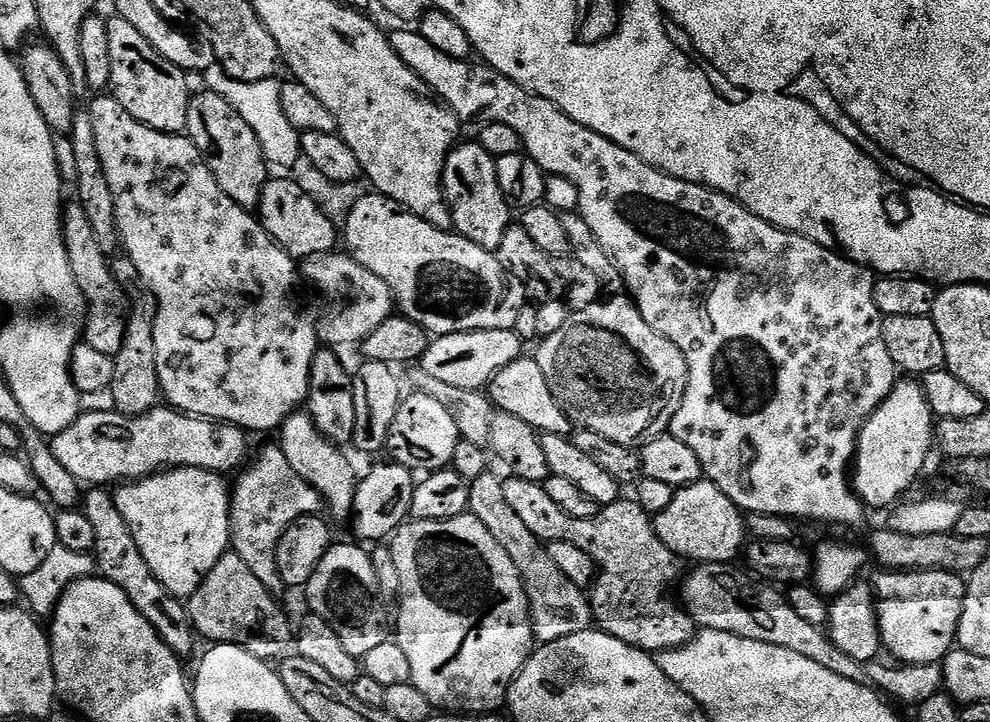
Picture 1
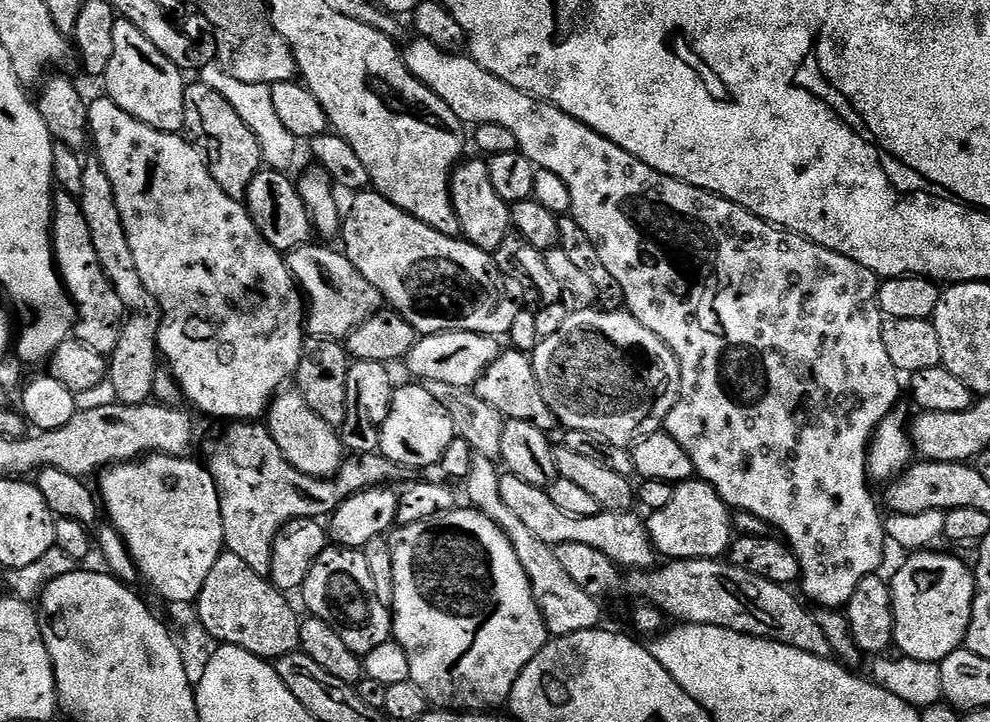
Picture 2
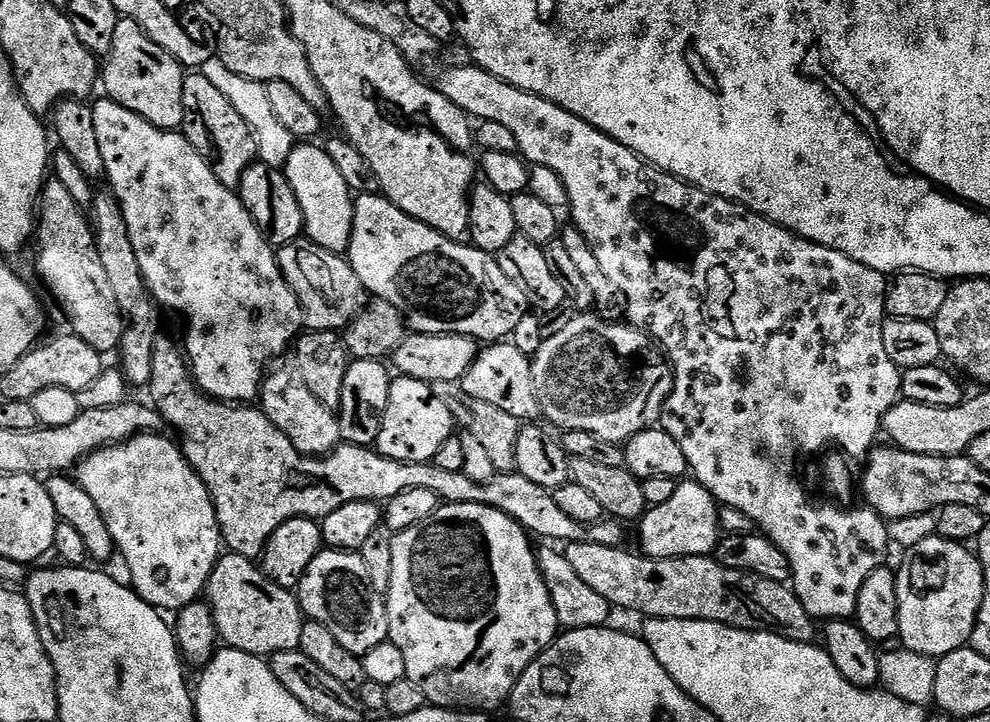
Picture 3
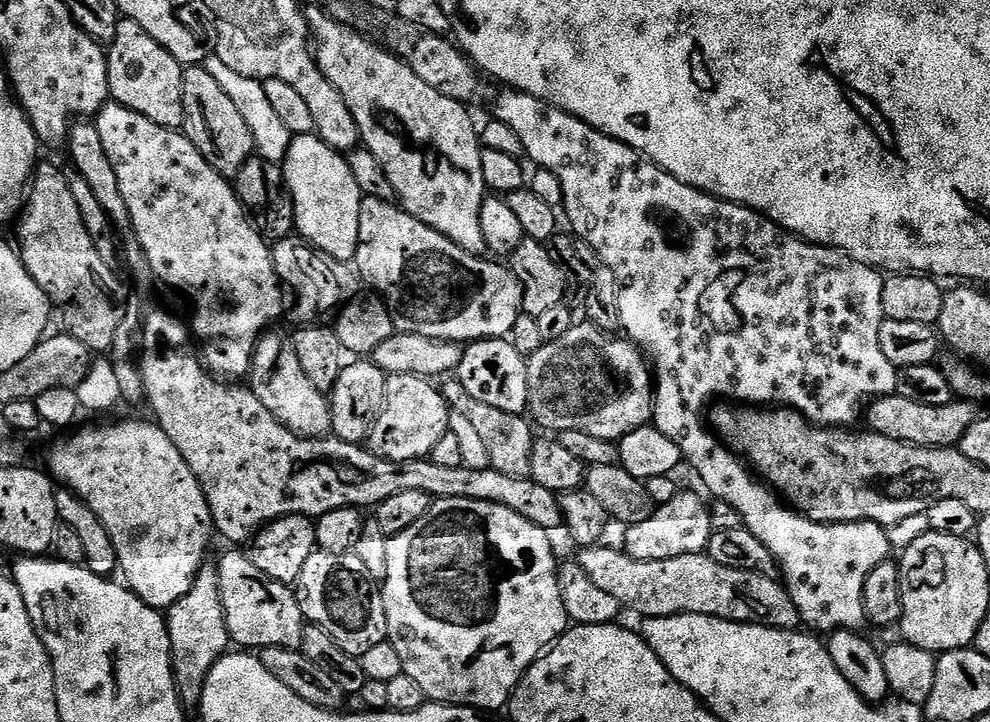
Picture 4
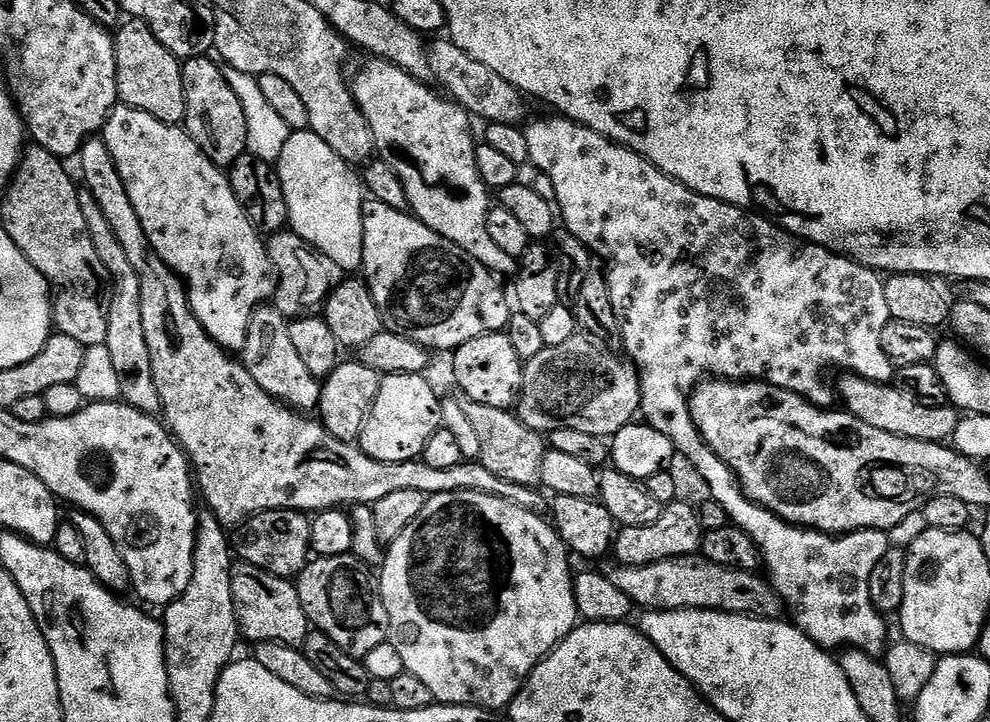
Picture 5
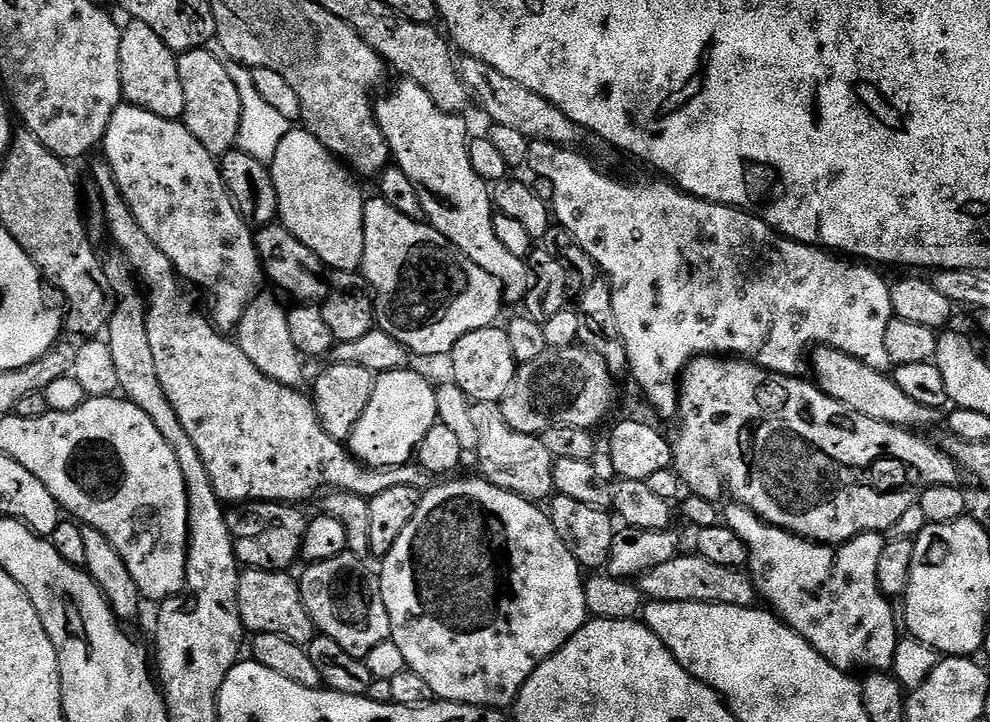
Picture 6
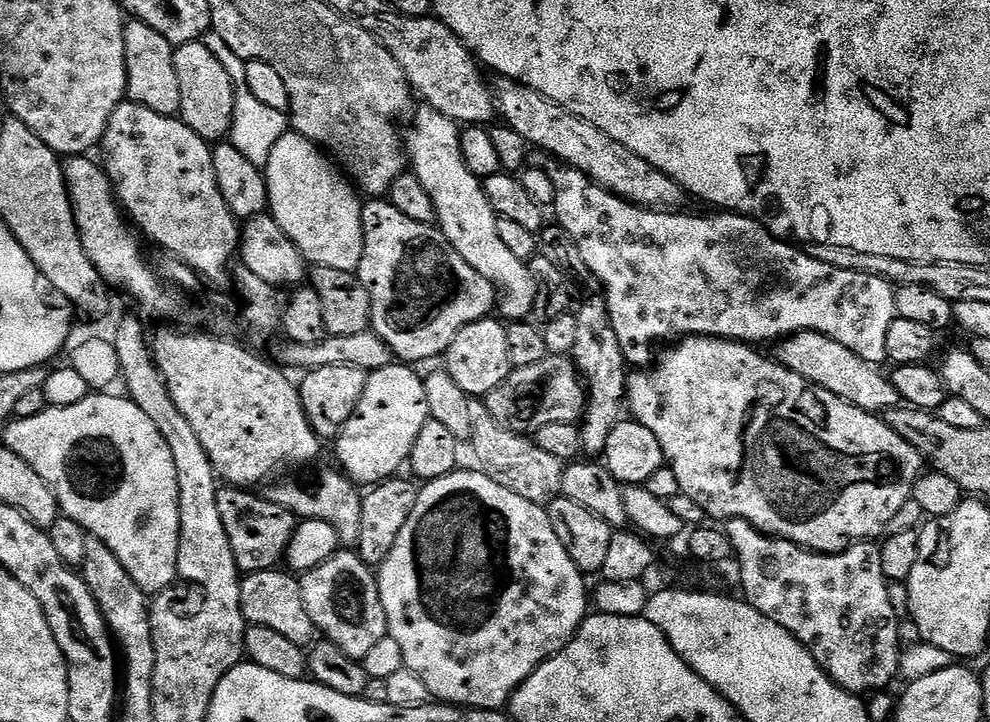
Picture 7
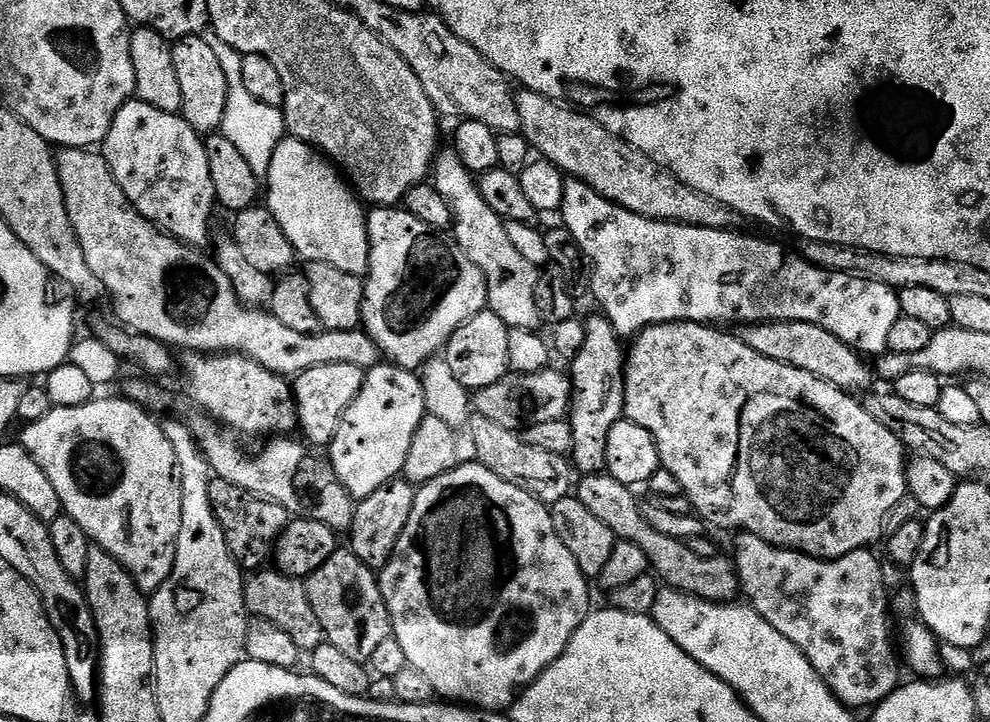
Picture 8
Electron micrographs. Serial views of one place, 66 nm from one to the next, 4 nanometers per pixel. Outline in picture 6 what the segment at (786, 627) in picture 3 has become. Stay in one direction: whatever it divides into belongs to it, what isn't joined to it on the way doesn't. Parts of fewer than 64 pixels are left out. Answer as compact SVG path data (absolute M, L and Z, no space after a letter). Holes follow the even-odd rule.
M681 554L670 558L670 562L662 562L662 566L654 566L654 570L639 577L638 587L648 600L658 602L710 602L750 608L758 600L758 593L747 571L718 566L695 554Z

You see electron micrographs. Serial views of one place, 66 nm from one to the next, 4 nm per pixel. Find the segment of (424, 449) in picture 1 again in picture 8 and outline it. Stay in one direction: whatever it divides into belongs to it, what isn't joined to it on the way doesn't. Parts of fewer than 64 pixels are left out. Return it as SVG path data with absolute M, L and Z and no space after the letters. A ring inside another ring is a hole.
M381 362L365 371L362 390L358 390L358 398L354 398L354 402L346 410L330 445L330 463L334 474L338 474L338 482L346 486L353 501L358 502L374 494L378 486L386 486L386 482L397 479L403 473L406 453L410 450L410 442L414 442L414 430L418 430L425 415L422 386L415 371L398 368L391 362Z

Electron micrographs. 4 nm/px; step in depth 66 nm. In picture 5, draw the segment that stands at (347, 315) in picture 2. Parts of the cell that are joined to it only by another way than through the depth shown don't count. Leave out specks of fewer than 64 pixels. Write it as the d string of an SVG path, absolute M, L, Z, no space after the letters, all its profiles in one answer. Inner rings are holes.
M281 230L267 237L266 247L276 282L274 306L283 316L303 318L323 305L338 280L338 269L326 257L308 247L297 232Z

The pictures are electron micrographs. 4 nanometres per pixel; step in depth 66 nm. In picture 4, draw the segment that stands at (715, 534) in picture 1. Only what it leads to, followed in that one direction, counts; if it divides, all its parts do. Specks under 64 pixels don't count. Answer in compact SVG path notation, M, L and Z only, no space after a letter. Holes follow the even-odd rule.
M688 490L680 491L670 502L659 505L656 511L646 518L646 522L627 525L623 529L623 551L630 558L638 558L642 562L658 562L662 558L682 558L682 554L701 554L707 549L713 530L711 514L705 497Z

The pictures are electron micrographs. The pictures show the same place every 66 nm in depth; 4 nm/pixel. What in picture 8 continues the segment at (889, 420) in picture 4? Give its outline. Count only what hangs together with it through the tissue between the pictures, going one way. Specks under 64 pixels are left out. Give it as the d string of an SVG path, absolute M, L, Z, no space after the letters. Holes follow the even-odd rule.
M771 320L765 324L743 325L738 335L742 342L746 342L746 346L750 346L750 350L762 354L762 358L774 358L774 362L806 370L806 374L814 374L814 378L822 378L822 382L840 388L843 392L864 394L873 387L874 372L869 365L868 368L864 365L865 357L846 346L842 338L834 338L830 330L822 330L822 326L814 326L810 322Z

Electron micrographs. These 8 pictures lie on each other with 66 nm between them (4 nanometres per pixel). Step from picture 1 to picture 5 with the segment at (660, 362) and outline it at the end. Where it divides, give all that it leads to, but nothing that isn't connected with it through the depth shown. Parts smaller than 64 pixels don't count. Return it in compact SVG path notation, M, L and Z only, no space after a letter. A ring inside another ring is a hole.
M577 334L558 346L545 347L540 354L527 360L520 398L516 401L514 411L521 422L530 426L530 430L541 434L569 428L611 438L618 434L618 430L637 419L640 412L640 373L636 365L619 351L587 334Z

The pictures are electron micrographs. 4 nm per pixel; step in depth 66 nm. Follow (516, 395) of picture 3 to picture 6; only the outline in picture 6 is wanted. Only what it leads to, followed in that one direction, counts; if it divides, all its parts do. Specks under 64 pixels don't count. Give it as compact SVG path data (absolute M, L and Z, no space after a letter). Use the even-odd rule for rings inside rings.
M493 326L474 330L470 334L462 334L458 342L452 347L451 383L457 384L469 401L477 404L499 405L500 400L510 390L510 382L514 382L518 363L510 348L510 338L503 327Z

